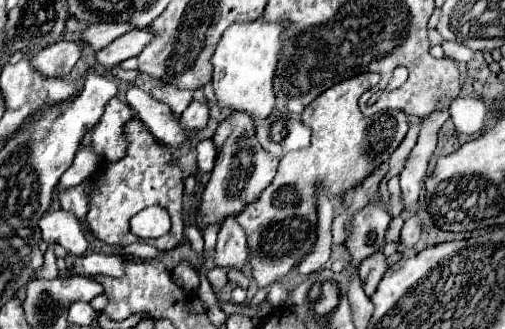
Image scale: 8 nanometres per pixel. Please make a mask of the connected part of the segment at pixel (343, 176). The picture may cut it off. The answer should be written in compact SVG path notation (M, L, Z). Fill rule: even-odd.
M363 73L363 75L357 75L347 81L337 83L335 87L327 89L323 95L313 99L305 107L305 111L301 113L303 123L313 129L311 147L307 147L299 153L287 153L279 161L279 169L277 169L273 183L261 193L261 197L255 203L247 205L237 215L237 223L243 227L243 231L247 235L253 277L259 287L271 285L277 279L285 277L313 249L313 239L317 239L317 197L315 197L317 183L321 183L321 187L325 187L325 191L331 199L339 199L343 193L355 189L359 183L363 183L365 177L369 177L375 169L379 169L389 159L389 155L399 147L399 143L403 141L403 137L409 129L409 117L403 111L389 109L385 113L377 113L371 117L365 117L359 111L359 105L357 105L359 97L367 89L375 87L377 83L379 83L377 73Z

